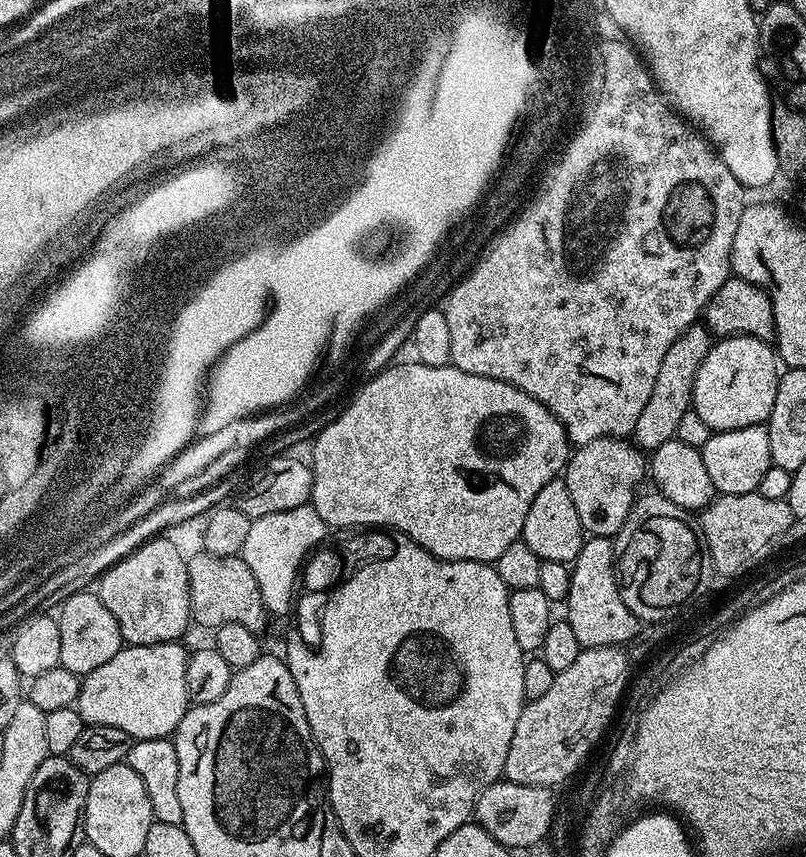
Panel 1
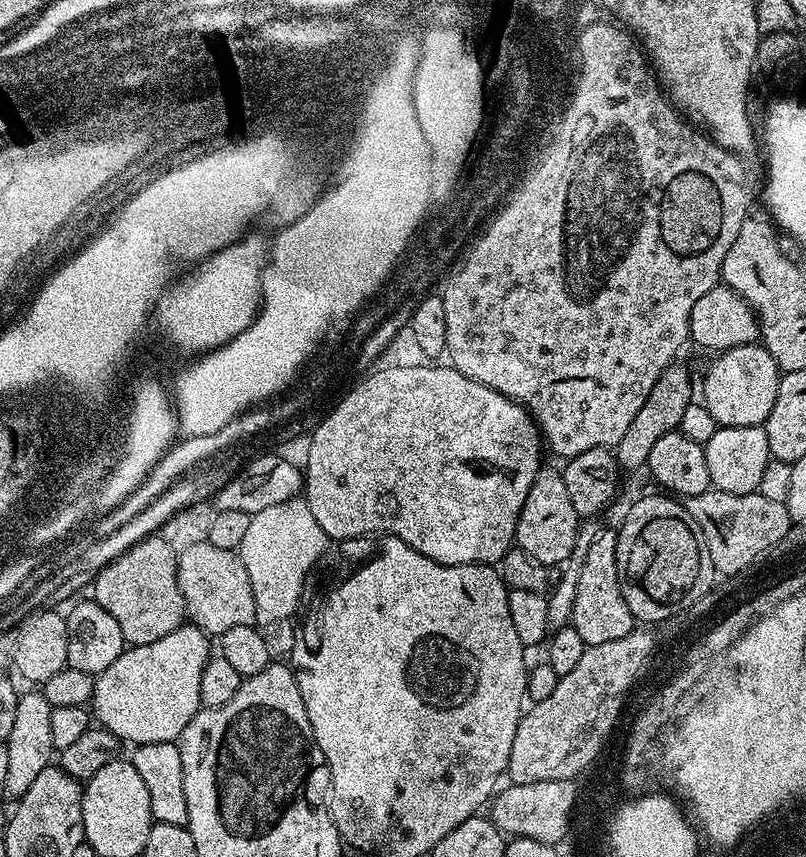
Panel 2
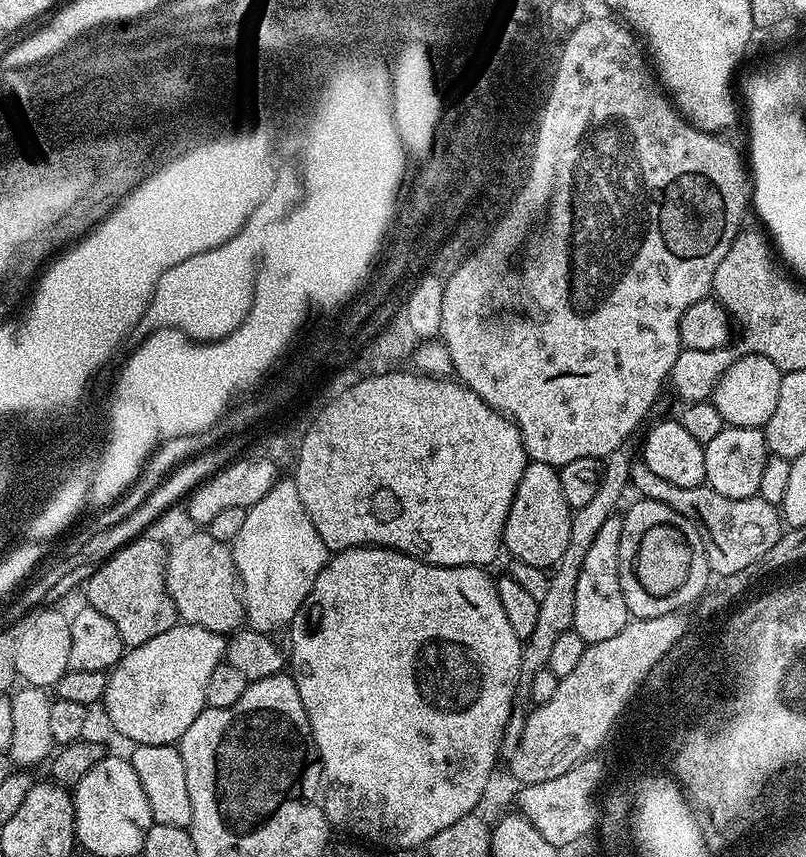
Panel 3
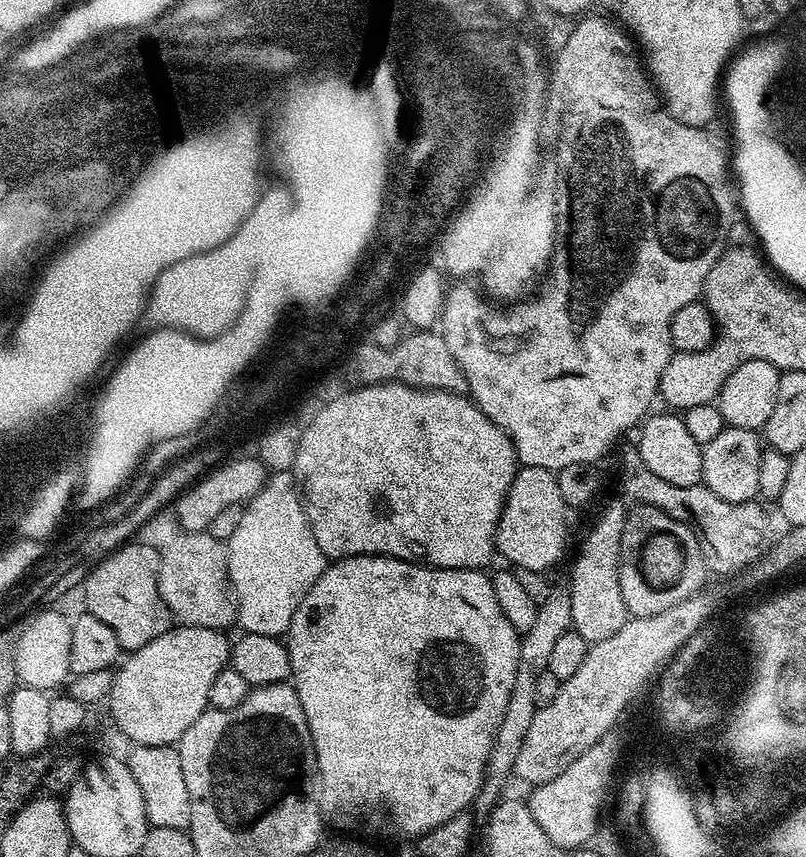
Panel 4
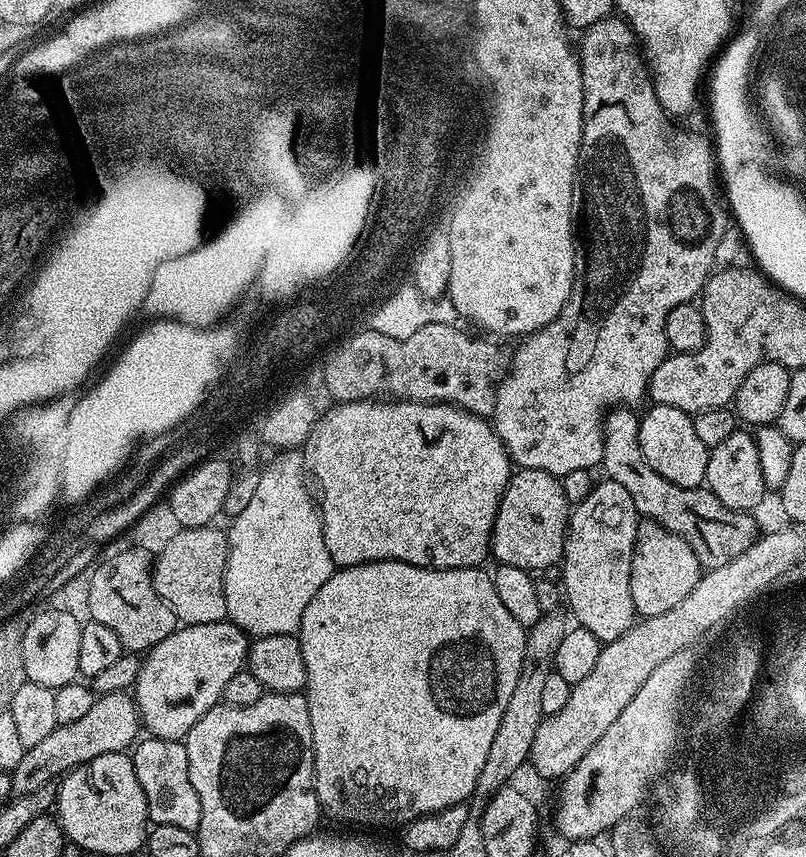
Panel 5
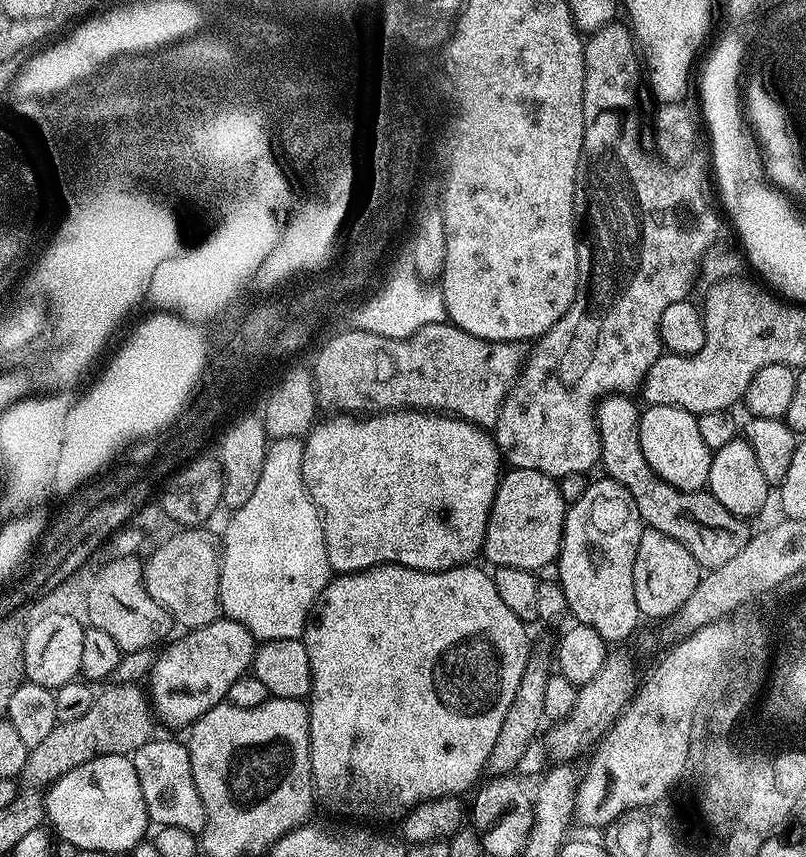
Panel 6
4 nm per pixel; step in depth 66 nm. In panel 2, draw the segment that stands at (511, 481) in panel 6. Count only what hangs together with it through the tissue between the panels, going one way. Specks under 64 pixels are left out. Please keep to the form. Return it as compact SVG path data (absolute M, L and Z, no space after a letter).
M548 466L541 467L518 514L515 547L530 554L530 558L538 558L538 562L559 566L566 558L570 558L570 550L574 550L574 538L581 523L581 517L574 510L574 502L570 502L570 494L566 494L563 475L557 469L555 472Z

